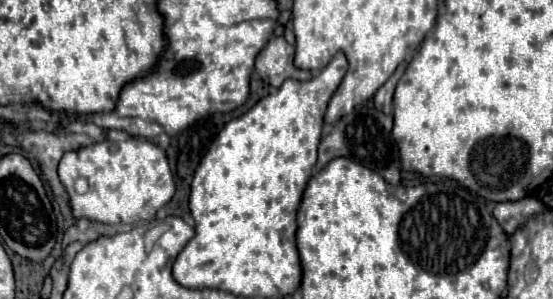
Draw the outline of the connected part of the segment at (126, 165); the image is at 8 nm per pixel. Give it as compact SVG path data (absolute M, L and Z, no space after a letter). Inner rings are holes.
M148 139L102 141L80 151L70 151L62 157L58 175L62 185L70 193L74 217L86 217L112 225L136 225L140 221L154 219L156 211L172 199L176 189L166 151ZM78 177L86 177L90 183L84 195L78 195L74 189L74 181Z

